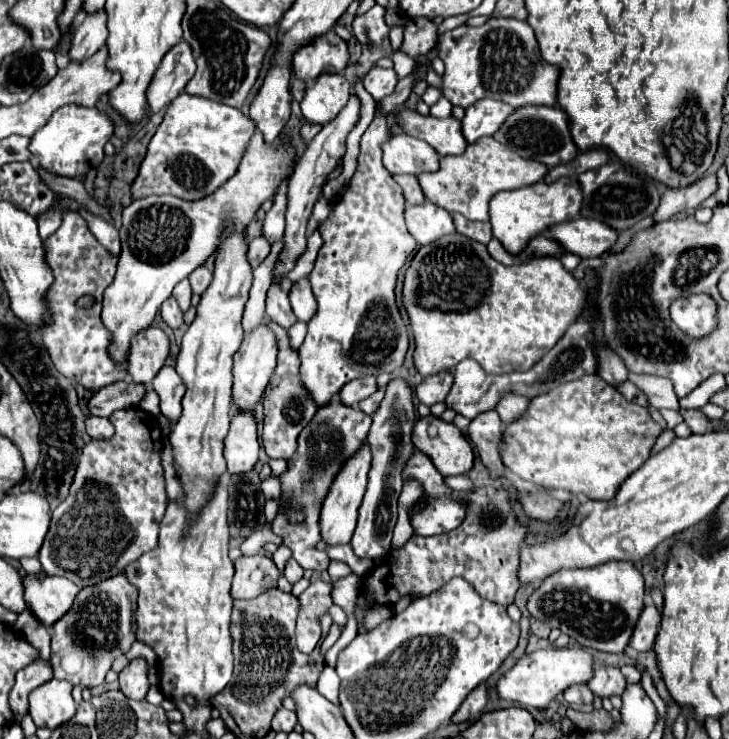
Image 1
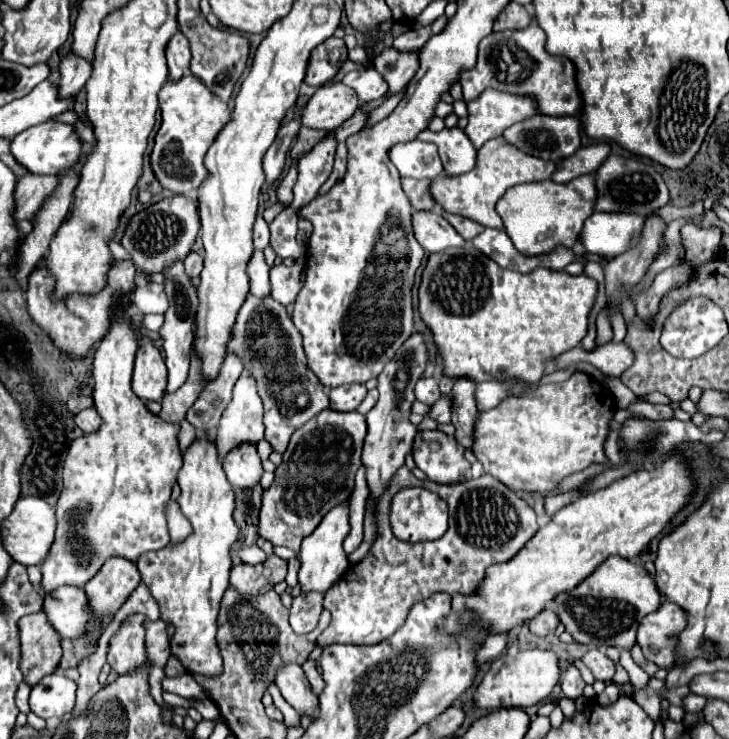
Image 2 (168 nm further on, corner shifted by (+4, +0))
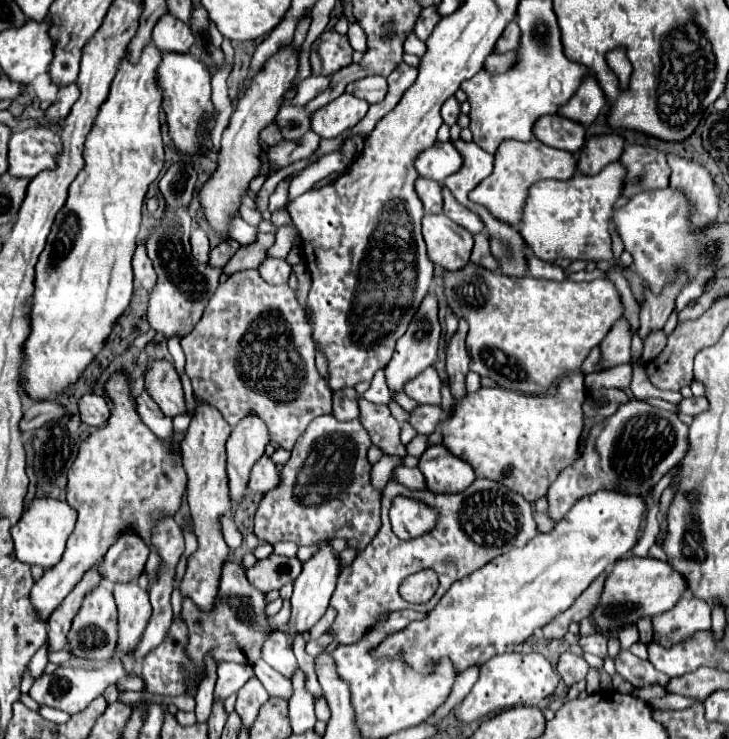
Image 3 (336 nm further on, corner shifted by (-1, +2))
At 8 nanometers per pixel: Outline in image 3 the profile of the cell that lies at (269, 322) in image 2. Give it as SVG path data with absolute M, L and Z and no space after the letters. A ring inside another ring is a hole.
M257 269L233 273L219 285L195 329L181 339L181 347L187 357L185 371L191 377L195 395L211 401L231 427L247 415L257 415L267 425L271 443L291 451L297 437L315 417L331 413L331 389L315 367L311 327L305 321L293 289L289 285L275 287L265 283Z

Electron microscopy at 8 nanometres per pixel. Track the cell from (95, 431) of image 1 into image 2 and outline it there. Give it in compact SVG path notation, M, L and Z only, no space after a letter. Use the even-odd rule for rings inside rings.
M84 409L74 417L76 425L84 431L84 433L92 433L98 431L102 425L102 417L96 413L96 409Z

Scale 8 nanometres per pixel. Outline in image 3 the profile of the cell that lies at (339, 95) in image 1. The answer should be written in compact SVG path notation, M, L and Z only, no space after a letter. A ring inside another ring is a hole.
M343 93L313 115L311 129L323 139L339 137L343 131L355 127L365 117L367 109L369 105L365 101Z

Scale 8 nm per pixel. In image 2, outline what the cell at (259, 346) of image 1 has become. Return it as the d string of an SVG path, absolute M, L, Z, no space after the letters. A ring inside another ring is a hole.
M244 369L234 385L232 401L228 403L220 419L216 447L224 457L234 445L242 441L258 443L262 437L262 403L256 391L256 379L252 379L252 375L248 375L248 369Z

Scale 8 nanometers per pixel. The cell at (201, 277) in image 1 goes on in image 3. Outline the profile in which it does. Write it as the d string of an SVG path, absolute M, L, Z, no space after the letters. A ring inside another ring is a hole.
M201 229L191 231L191 247L193 247L193 257L201 263L209 261L209 239Z

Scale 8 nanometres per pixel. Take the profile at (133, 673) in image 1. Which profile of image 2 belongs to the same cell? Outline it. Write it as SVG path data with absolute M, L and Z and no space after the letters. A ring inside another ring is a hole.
M144 615L128 617L110 641L108 663L118 675L128 675L136 667L144 667L144 659L148 659L144 649L144 619Z

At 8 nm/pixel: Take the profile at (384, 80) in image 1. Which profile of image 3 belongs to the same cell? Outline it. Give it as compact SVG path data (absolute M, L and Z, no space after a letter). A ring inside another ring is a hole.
M379 75L365 77L365 79L359 79L355 83L349 83L345 91L359 97L359 99L365 99L369 105L373 105L373 103L379 103L379 101L385 99L387 79L379 77Z

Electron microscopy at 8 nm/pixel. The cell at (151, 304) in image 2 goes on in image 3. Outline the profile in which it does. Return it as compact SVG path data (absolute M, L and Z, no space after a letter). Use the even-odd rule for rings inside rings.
M139 243L137 249L135 249L135 255L133 255L133 273L135 273L135 283L141 285L143 289L151 291L155 287L157 275L155 275L153 263L149 261L145 243Z

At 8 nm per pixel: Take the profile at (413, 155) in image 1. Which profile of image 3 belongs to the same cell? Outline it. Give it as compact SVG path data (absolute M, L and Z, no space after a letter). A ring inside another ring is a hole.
M437 141L433 147L425 149L415 159L415 163L417 163L417 171L419 171L421 177L443 183L445 177L449 177L457 169L461 169L463 157L457 153L457 149L453 147L451 141L447 141L447 143Z

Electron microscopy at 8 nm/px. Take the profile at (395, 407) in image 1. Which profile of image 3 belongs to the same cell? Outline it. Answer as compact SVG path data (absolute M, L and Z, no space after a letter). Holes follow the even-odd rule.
M429 291L425 295L425 299L421 301L419 309L417 309L417 315L413 315L413 321L409 323L405 335L399 337L395 353L393 353L393 359L385 367L387 383L389 383L391 391L403 391L403 385L409 379L413 379L417 373L421 373L423 369L427 369L429 365L435 363L439 335L441 335L441 325L439 325L439 319L437 319L437 297L435 297L433 291Z

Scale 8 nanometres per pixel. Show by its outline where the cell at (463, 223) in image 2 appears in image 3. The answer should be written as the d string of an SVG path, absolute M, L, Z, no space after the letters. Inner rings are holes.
M443 187L443 201L445 201L443 211L445 211L445 215L447 215L451 221L455 221L457 225L465 227L465 229L467 229L469 233L473 233L473 235L483 231L481 219L479 219L473 211L469 211L467 207L459 205L459 201L451 195L451 191L449 191L447 187Z

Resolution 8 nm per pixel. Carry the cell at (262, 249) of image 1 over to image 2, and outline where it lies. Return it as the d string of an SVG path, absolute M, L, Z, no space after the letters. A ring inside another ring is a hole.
M258 215L256 223L254 223L254 249L264 251L268 247L270 241L270 231L268 231L268 223Z

